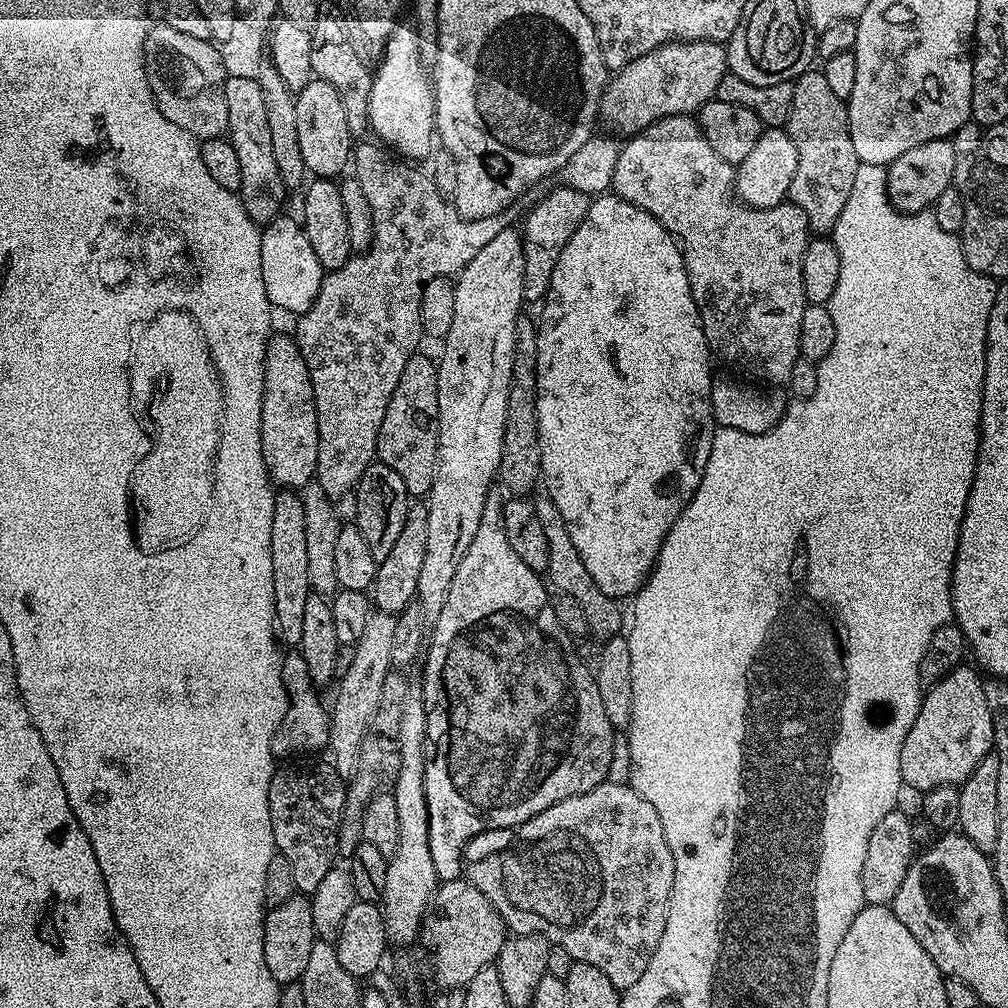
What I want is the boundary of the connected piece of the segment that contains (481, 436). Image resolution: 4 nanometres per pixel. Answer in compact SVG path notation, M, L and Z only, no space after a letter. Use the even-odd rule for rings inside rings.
M515 227L502 230L474 254L472 261L455 277L454 322L447 336L443 337L444 357L438 360L438 418L440 433L436 439L436 473L434 486L426 497L428 521L426 522L426 558L422 561L422 574L418 574L416 600L424 619L434 622L446 606L446 594L450 594L450 582L458 571L462 554L470 550L478 522L482 518L482 506L500 471L502 442L506 426L506 402L510 398L512 381L512 355L514 354L514 326L522 314L524 237Z

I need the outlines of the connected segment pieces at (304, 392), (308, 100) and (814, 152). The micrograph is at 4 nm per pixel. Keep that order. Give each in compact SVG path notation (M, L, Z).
M273 335L266 346L262 402L262 458L266 462L269 480L281 489L303 490L308 484L313 483L318 462L318 422L314 386L310 382L310 370L306 370L306 362L291 335Z
M313 78L301 92L296 93L296 109L298 110L298 146L302 149L302 162L305 169L316 178L339 177L341 175L339 172L349 167L354 137L346 126L346 118L342 114L342 102L338 99L338 90L334 90L330 82Z
M809 70L797 76L792 89L794 98L786 131L798 150L798 170L794 173L794 182L790 182L788 200L804 211L813 233L828 234L838 222L846 198L850 198L854 174L860 165L858 154L854 154L854 142L850 142L848 105L831 92L820 70Z

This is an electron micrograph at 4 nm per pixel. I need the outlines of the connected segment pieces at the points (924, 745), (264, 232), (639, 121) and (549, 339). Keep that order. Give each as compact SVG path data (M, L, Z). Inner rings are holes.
M967 666L955 668L923 693L918 718L914 718L914 726L910 734L906 734L906 742L902 742L900 759L900 779L907 787L909 784L910 787L917 788L917 793L923 794L929 792L931 788L947 784L953 786L963 784L969 774L976 769L978 762L982 762L982 758L993 751L994 722L990 718L990 706L986 706L984 680L981 673L973 668Z
M281 214L261 229L261 265L262 282L268 301L275 309L292 312L299 316L313 305L316 289L319 289L324 277L314 250L311 249L301 223Z
M677 39L619 69L604 88L599 115L613 133L631 138L664 116L686 116L703 108L727 75L728 54L723 43Z
M600 194L589 203L585 217L582 218L581 224L574 230L573 237L566 242L565 249L558 254L557 265L554 266L553 277L550 278L549 290L542 301L540 316L538 315L538 327L536 329L536 337L538 338L538 354L536 355L536 417L538 418L538 442L540 443L540 474L542 477L543 487L546 489L546 494L554 502L554 506L558 506L558 514L562 514L562 522L566 526L566 530L570 534L570 542L574 542L574 546L578 549L578 558L582 558L586 570L590 574L590 578L594 578L594 586L598 586L598 590L602 590L602 594L613 598L621 598L620 596L635 597L636 593L643 588L648 580L648 575L656 567L656 559L660 553L660 548L664 544L664 539L670 535L670 530L674 526L674 522L680 519L682 510L691 502L692 496L698 490L698 486L702 482L702 474L706 466L706 458L710 458L710 446L712 439L717 430L716 419L712 413L712 386L714 383L714 375L712 376L712 364L714 365L713 357L708 350L706 342L706 334L702 330L702 322L698 314L698 306L692 297L690 290L690 282L688 281L688 271L684 265L684 253L675 236L671 236L666 230L666 226L662 226L662 222L658 222L658 218L654 218L646 210L642 210L638 206L634 206L630 202L626 202L615 194Z

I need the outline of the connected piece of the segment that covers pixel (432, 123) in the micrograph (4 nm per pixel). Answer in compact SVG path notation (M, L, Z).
M397 26L392 29L384 43L384 55L374 68L368 118L371 135L376 135L373 137L393 153L412 162L420 162L416 160L422 159L424 155L425 159L433 151L436 131L436 97L433 85L429 77L427 80L424 76L424 68L419 63L420 48L417 41L415 27Z

